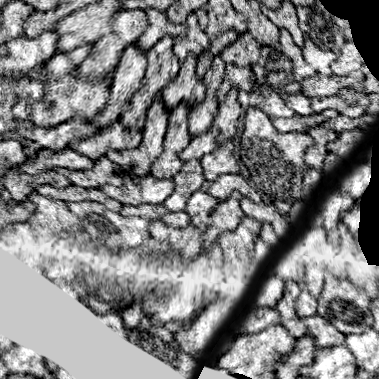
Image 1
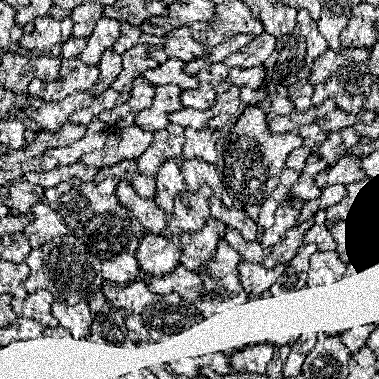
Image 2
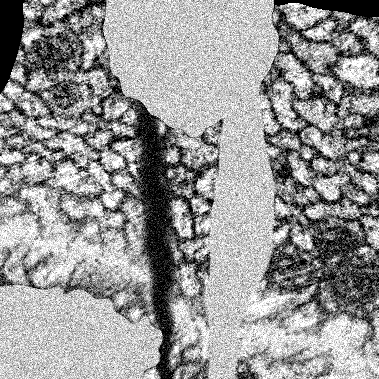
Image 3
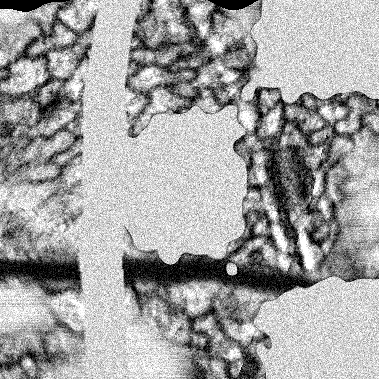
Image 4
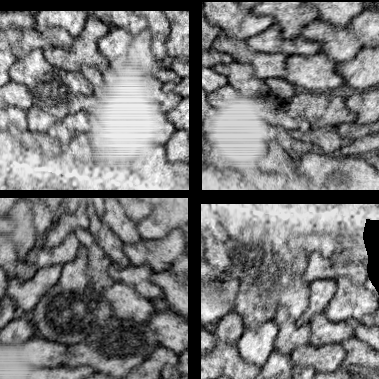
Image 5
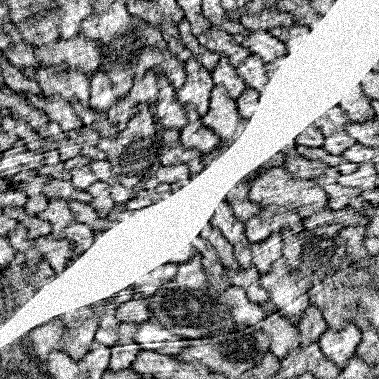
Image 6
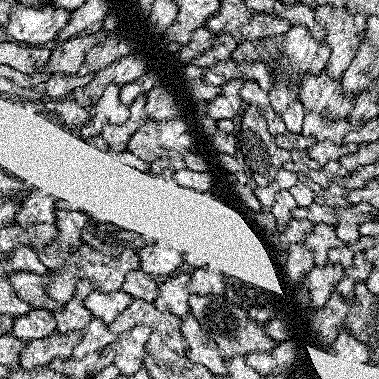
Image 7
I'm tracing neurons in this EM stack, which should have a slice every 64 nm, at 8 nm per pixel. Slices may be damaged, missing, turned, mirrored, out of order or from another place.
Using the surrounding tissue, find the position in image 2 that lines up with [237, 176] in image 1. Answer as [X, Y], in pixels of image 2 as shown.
[214, 169]

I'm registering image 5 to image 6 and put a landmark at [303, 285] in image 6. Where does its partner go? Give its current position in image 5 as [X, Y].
[226, 295]

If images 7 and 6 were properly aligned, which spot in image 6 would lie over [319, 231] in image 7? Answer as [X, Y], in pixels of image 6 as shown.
[63, 208]

